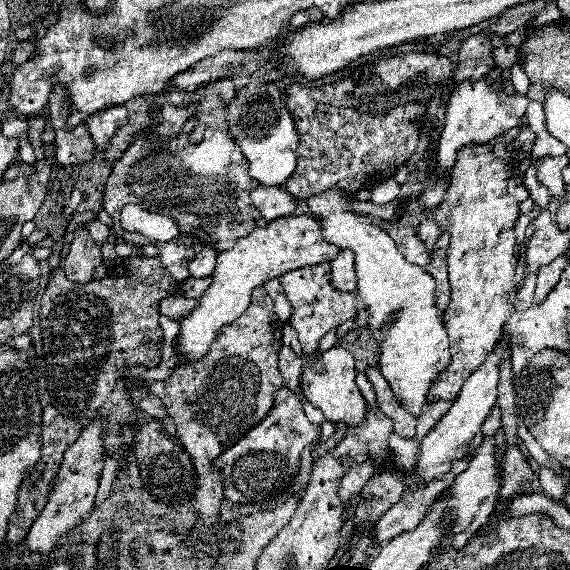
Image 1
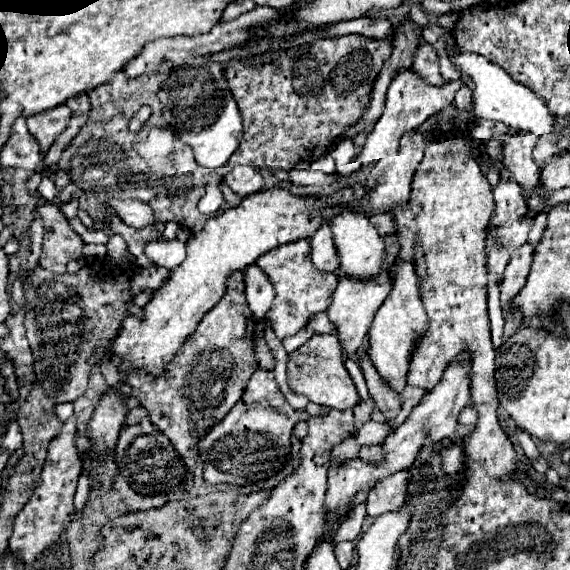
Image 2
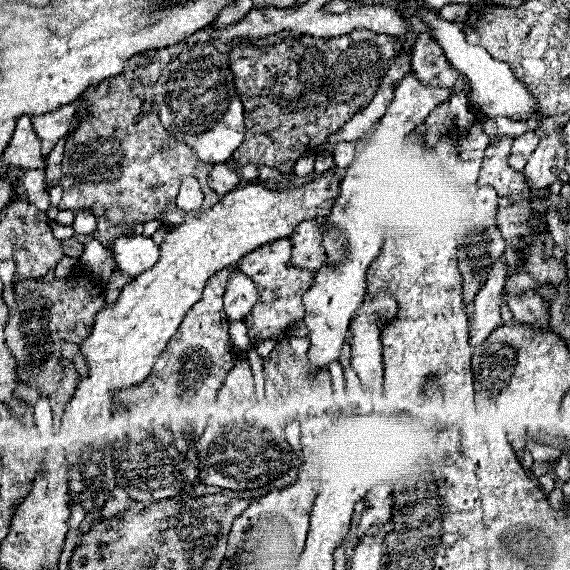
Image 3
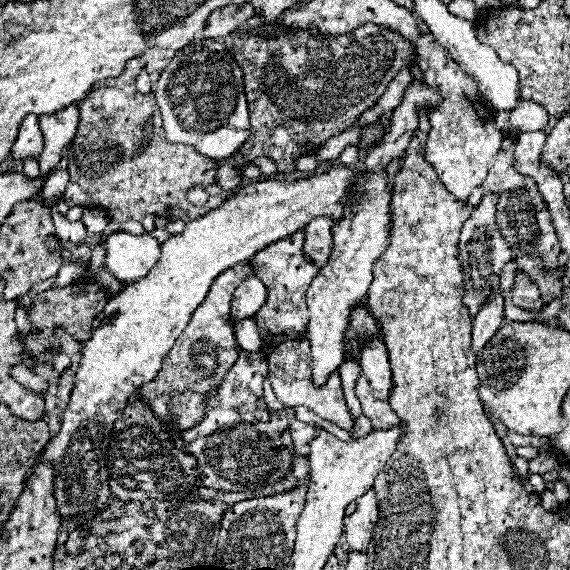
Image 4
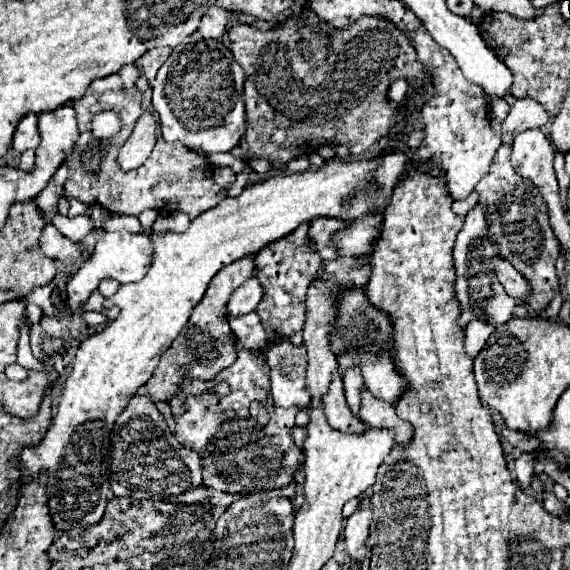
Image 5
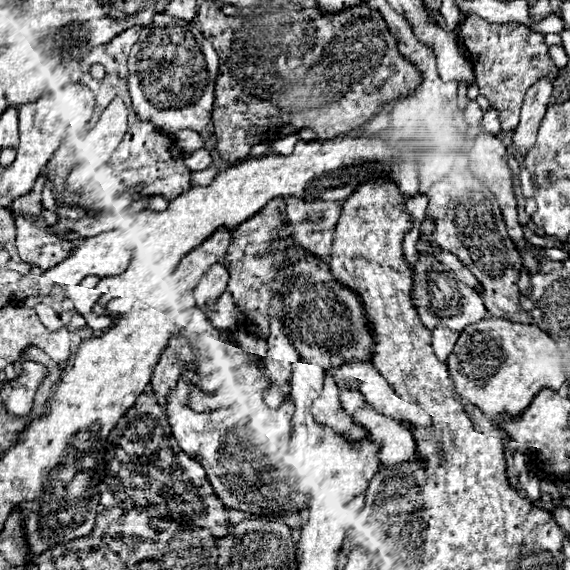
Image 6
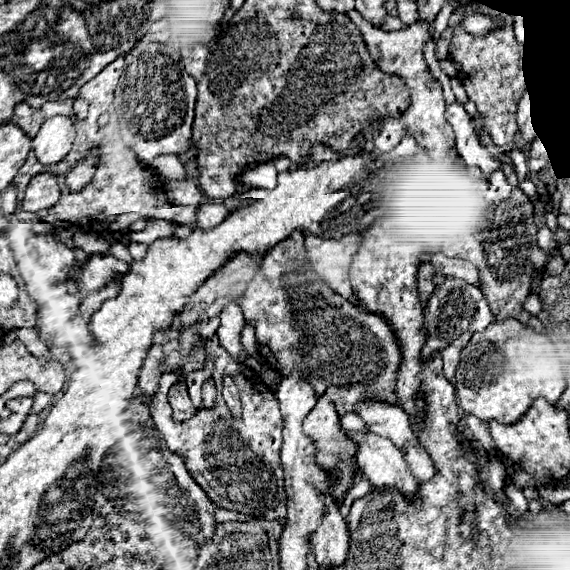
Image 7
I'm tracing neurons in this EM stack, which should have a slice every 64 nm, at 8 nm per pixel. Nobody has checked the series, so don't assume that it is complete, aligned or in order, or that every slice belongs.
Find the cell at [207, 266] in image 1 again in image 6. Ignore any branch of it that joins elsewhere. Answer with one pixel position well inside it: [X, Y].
[104, 256]

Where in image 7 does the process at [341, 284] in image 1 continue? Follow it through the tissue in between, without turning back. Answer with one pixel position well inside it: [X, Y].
[330, 261]

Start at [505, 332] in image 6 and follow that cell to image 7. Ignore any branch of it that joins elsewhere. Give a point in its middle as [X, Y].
[501, 370]

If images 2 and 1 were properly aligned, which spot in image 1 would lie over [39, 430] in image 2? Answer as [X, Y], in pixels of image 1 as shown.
[53, 440]

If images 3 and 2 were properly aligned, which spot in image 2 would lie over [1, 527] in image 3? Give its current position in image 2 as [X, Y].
[6, 525]

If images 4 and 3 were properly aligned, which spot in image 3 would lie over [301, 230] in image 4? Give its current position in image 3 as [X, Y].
[293, 230]

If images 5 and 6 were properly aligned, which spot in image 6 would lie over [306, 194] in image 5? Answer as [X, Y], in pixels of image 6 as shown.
[277, 176]

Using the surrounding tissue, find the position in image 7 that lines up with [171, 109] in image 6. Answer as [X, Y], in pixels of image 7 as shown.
[155, 141]

